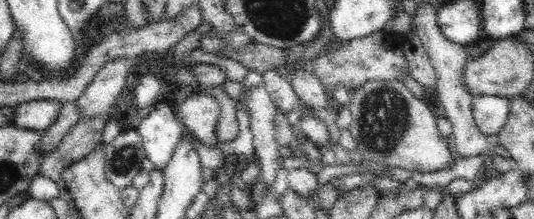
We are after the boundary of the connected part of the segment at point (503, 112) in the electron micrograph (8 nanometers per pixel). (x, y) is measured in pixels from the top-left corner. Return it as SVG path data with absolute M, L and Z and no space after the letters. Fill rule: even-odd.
M492 94L475 95L472 114L476 126L485 136L497 134L505 125L510 111L509 96Z

